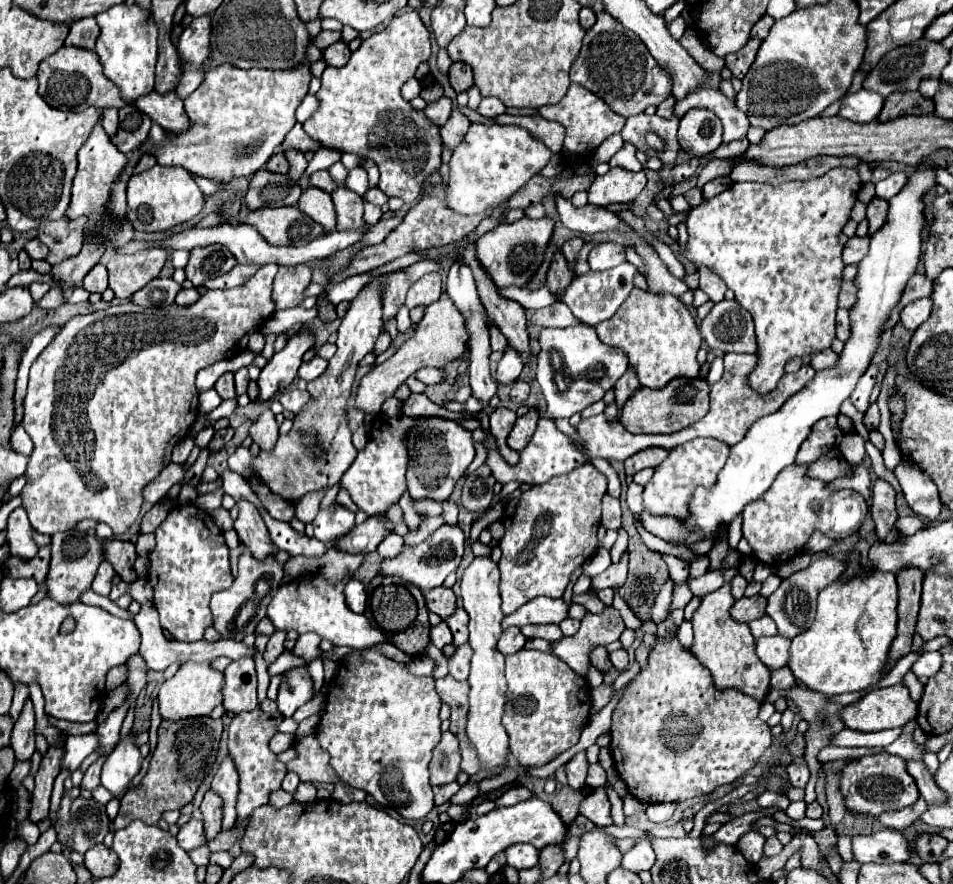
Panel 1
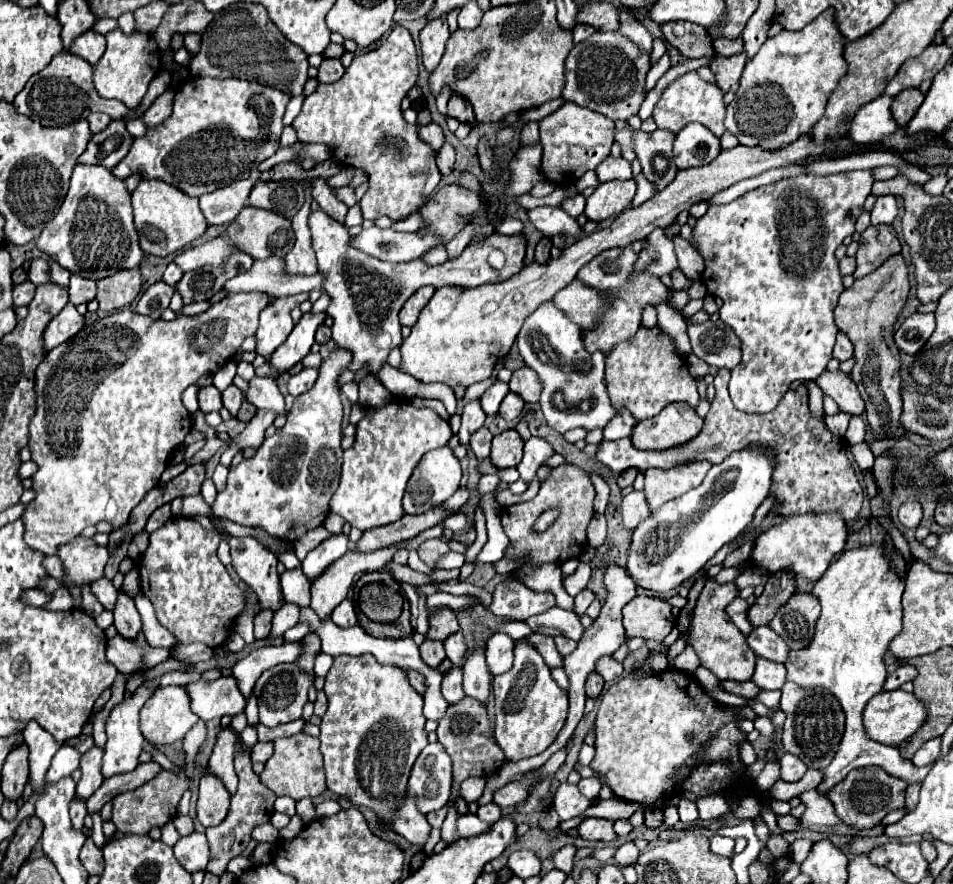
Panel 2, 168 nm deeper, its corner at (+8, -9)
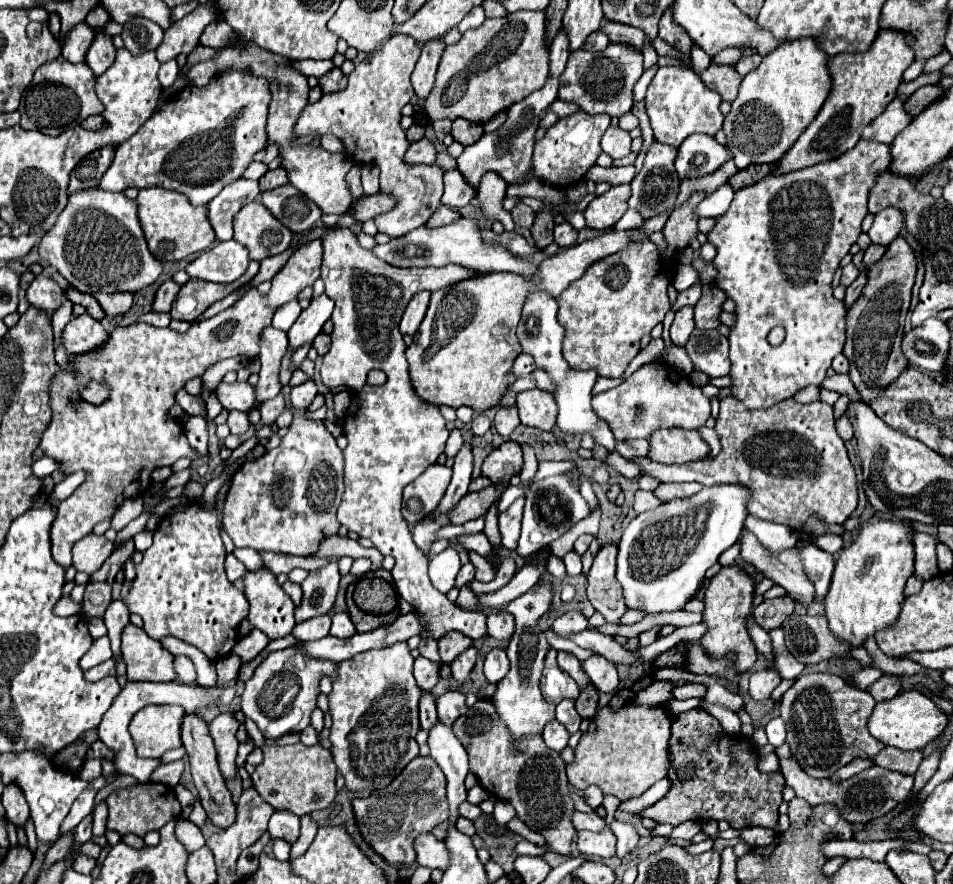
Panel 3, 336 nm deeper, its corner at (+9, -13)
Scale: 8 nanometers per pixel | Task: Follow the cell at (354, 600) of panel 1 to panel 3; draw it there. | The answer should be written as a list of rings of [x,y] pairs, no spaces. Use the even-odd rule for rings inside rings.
[[[335,612],[333,614],[333,624],[331,624],[331,636],[337,636],[337,638],[347,638],[347,636],[353,636],[357,630],[349,618],[347,612]]]

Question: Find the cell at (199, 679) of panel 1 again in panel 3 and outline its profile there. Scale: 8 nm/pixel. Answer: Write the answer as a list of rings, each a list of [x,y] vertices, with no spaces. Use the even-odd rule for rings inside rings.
[[[145,706],[129,726],[137,754],[143,758],[159,758],[171,748],[181,748],[181,726],[185,710],[181,706]]]

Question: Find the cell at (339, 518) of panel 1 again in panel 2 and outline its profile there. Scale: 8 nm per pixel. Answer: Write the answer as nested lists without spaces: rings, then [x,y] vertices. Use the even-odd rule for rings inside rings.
[[[338,534],[338,536],[330,536],[328,540],[324,540],[318,548],[314,548],[306,560],[302,562],[302,572],[304,576],[314,582],[328,566],[332,566],[338,558],[342,558],[348,552],[348,536]]]

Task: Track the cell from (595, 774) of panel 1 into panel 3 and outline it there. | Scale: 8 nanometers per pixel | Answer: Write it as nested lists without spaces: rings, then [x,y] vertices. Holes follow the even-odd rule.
[[[589,786],[589,788],[583,792],[583,798],[585,798],[585,802],[595,810],[595,808],[601,806],[601,802],[603,802],[603,792],[601,792],[597,786]]]

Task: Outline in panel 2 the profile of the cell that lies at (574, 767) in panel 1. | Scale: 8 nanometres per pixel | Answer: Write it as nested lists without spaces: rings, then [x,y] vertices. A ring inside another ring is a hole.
[[[560,784],[554,796],[554,810],[558,812],[560,820],[570,820],[574,816],[580,816],[590,806],[590,800],[584,798],[576,784]]]

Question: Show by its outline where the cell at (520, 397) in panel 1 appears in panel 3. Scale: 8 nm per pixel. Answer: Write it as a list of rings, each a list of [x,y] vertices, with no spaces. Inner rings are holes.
[[[501,406],[495,414],[495,430],[501,436],[509,436],[521,424],[517,406]]]

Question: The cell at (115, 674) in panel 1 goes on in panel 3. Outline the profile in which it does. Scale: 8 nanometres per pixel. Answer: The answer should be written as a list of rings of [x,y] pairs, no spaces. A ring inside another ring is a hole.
[[[263,566],[259,570],[247,570],[243,582],[245,596],[251,604],[247,616],[251,626],[263,630],[269,640],[279,640],[291,634],[295,626],[295,604],[277,584],[275,574]]]

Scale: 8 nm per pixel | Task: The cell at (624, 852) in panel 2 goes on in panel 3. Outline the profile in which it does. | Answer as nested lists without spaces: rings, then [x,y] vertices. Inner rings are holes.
[[[613,822],[611,830],[617,836],[617,856],[619,858],[627,856],[639,842],[639,836],[637,836],[635,828],[629,826],[629,824],[623,824],[623,822]]]

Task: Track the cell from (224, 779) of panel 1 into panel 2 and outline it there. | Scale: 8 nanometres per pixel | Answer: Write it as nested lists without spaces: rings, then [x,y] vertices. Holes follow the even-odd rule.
[[[220,728],[218,736],[216,736],[216,744],[210,756],[210,772],[214,776],[218,776],[224,786],[228,788],[230,794],[236,792],[236,784],[238,784],[238,776],[234,772],[234,748],[236,748],[236,740],[238,736],[232,732],[232,728]]]

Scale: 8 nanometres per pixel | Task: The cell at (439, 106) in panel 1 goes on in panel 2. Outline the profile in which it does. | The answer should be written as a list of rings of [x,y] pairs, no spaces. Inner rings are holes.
[[[430,122],[430,124],[426,124],[426,126],[420,126],[418,128],[418,136],[420,136],[420,140],[424,140],[430,148],[434,148],[436,152],[442,148],[442,144],[444,144],[444,134],[442,134],[442,128],[438,126],[438,124],[434,124],[434,122]]]

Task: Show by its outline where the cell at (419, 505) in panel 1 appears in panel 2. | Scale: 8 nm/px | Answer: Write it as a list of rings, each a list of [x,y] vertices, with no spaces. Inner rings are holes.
[[[458,513],[458,514],[452,514],[452,516],[449,516],[442,522],[442,525],[446,528],[451,529],[455,534],[463,533],[465,530],[465,527],[468,523],[467,516]]]

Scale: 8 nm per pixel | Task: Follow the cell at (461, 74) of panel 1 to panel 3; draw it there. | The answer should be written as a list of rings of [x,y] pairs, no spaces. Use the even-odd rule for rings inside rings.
[[[455,118],[451,134],[457,142],[461,142],[463,146],[469,146],[469,144],[475,144],[475,140],[479,140],[483,136],[483,126],[469,122],[465,118]]]

